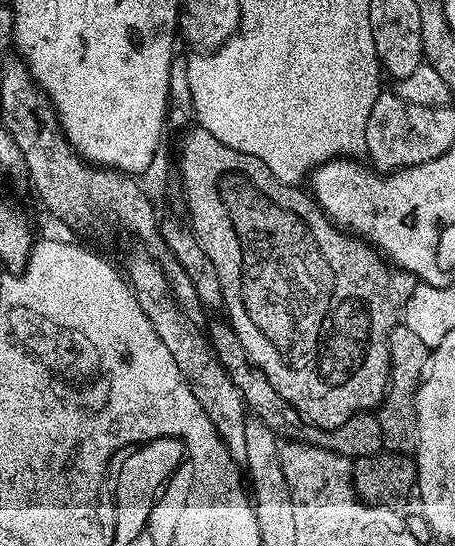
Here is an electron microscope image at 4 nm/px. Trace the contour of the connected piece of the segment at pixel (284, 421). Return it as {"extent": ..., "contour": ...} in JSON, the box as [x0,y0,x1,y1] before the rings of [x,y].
{"extent":[208,321,383,460],"contour":[[[221,321],[212,323],[210,332],[208,330],[210,347],[214,349],[214,354],[220,360],[220,364],[226,375],[232,380],[232,384],[236,384],[236,388],[242,394],[242,401],[246,403],[247,411],[253,417],[264,420],[264,424],[268,424],[268,428],[272,428],[272,432],[277,434],[279,439],[306,442],[309,446],[319,446],[325,450],[342,454],[351,460],[383,453],[382,433],[377,413],[353,414],[348,420],[344,420],[344,424],[331,430],[322,430],[318,426],[311,426],[293,404],[284,400],[284,396],[280,396],[280,392],[276,392],[276,388],[272,388],[272,384],[268,384],[264,372],[260,372],[260,368],[256,368],[256,364],[252,364],[252,360],[244,352],[244,344],[240,344],[229,321]]]}

